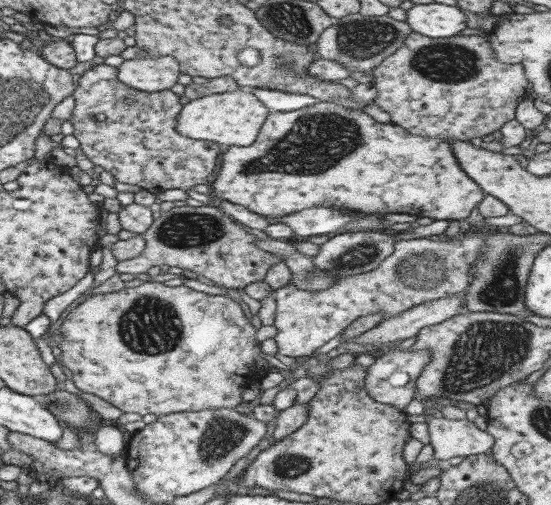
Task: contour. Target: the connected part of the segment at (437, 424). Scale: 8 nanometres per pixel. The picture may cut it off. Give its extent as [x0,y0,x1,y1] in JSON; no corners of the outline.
[427,418,494,464]

